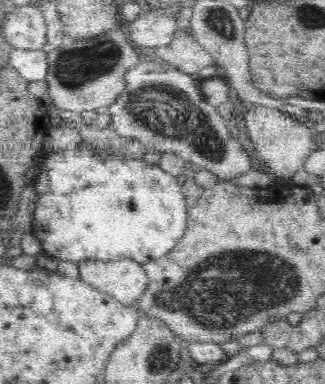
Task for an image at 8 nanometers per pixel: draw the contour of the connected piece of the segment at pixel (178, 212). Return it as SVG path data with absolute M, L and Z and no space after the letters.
M83 143L77 144L77 146L67 146L67 148L61 148L55 153L48 154L43 160L43 167L36 174L34 187L37 193L37 204L34 219L32 220L32 234L35 238L39 239L42 251L52 256L58 261L71 261L78 263L79 261L100 260L100 261L114 261L117 259L131 258L135 261L143 264L154 260L159 257L163 257L167 254L176 244L181 240L187 228L187 206L184 199L183 188L180 182L171 174L162 170L159 165L151 165L145 162L143 159L137 160L122 160L113 153L100 154L100 152L94 152L90 148L87 148Z

